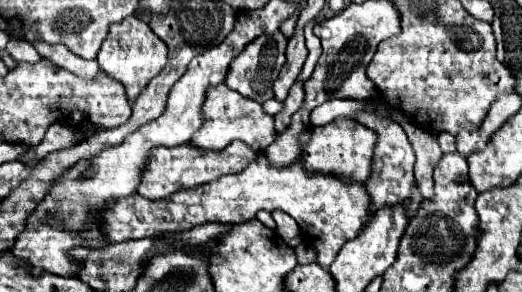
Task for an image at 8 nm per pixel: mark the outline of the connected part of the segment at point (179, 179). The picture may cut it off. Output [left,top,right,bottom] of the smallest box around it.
[138,140,256,200]

